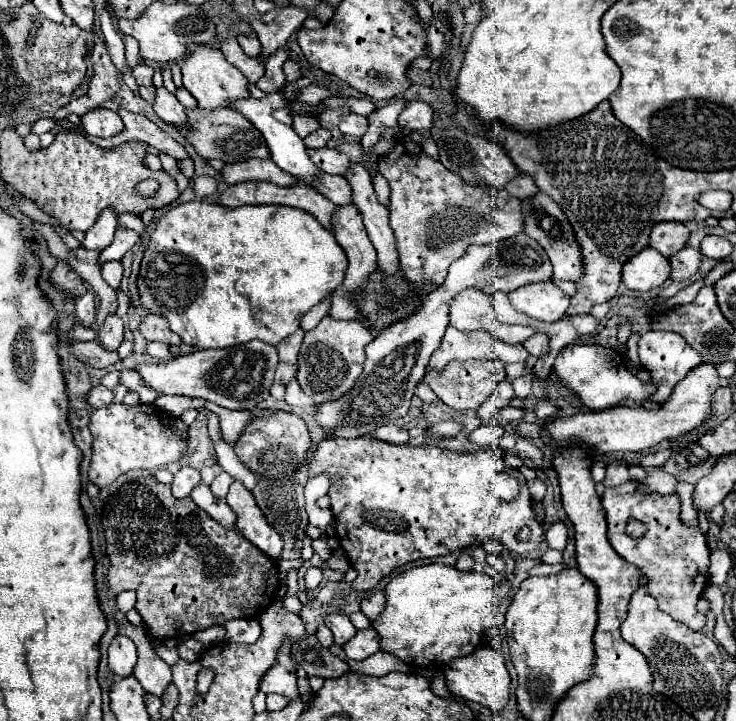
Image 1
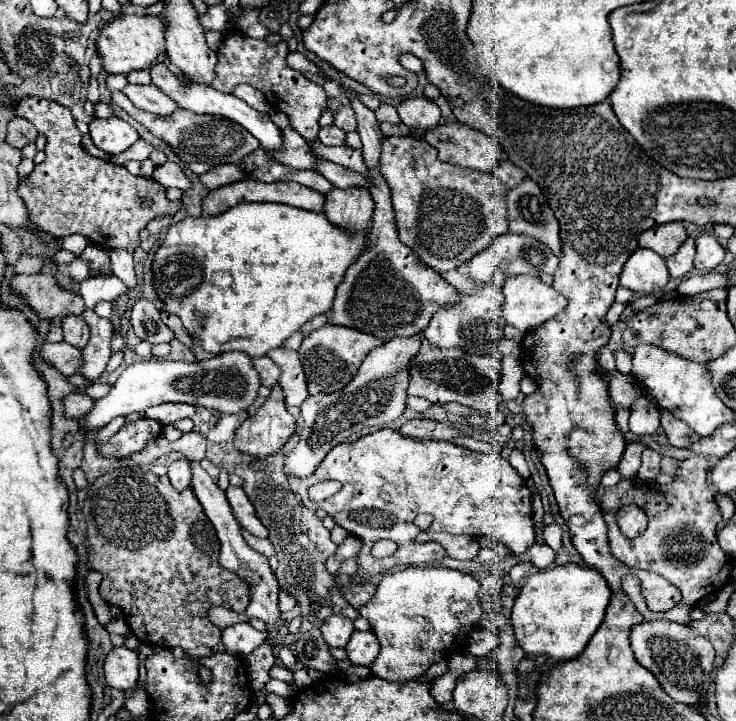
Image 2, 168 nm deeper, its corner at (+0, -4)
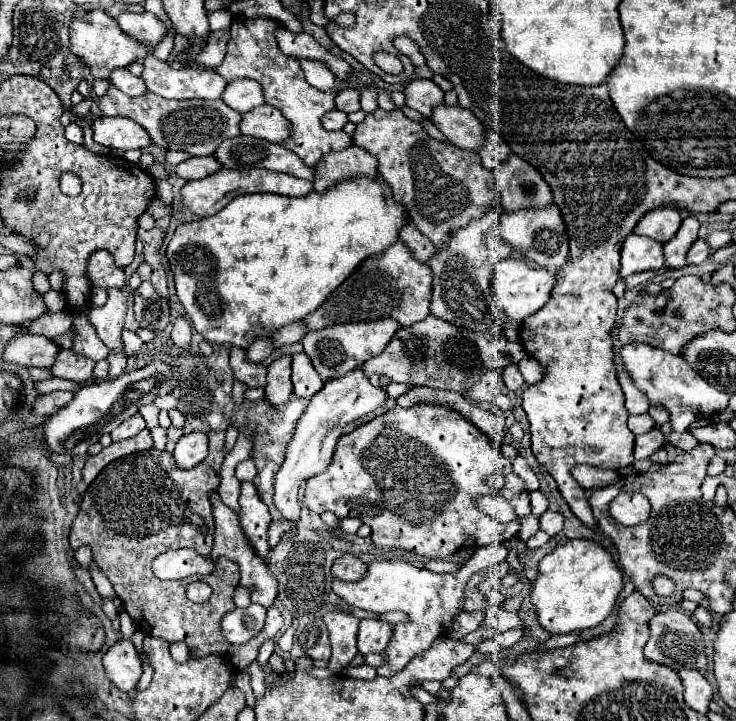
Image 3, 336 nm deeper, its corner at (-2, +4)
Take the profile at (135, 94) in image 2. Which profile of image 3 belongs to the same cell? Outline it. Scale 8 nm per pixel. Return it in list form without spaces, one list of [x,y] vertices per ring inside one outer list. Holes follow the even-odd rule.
[[[113,69],[111,71],[111,83],[121,89],[125,95],[133,95],[133,97],[139,97],[143,95],[147,89],[145,89],[145,83],[141,81],[141,77],[135,77],[131,75],[127,69]]]

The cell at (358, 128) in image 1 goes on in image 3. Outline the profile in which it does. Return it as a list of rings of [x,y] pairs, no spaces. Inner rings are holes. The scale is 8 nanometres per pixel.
[[[343,89],[337,93],[335,97],[335,107],[341,109],[343,113],[353,113],[353,111],[359,111],[361,105],[359,105],[359,97],[361,93],[357,89]]]

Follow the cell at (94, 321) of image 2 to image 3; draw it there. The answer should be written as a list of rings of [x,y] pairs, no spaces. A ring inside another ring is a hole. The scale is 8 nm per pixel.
[[[63,349],[55,357],[55,363],[51,365],[51,373],[53,373],[53,377],[83,383],[93,377],[93,365],[95,365],[93,361],[89,361],[85,357],[77,357],[77,355],[73,355],[73,351]]]

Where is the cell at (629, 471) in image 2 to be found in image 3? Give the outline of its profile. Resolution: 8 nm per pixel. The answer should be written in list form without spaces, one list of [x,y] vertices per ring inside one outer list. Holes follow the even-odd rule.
[[[659,427],[651,429],[649,433],[637,435],[635,437],[635,459],[645,459],[651,457],[655,451],[665,447],[665,435],[661,433]]]

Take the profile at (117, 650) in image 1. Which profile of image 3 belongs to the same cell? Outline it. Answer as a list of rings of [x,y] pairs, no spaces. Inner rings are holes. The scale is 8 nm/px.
[[[119,639],[105,655],[103,665],[113,685],[125,693],[133,691],[141,677],[141,659],[129,639]]]

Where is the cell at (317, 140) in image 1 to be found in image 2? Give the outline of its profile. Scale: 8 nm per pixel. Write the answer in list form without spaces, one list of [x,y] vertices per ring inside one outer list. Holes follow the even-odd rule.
[[[335,125],[323,127],[319,131],[319,141],[323,145],[343,145],[343,139],[345,139],[345,133],[339,127],[335,127]]]

